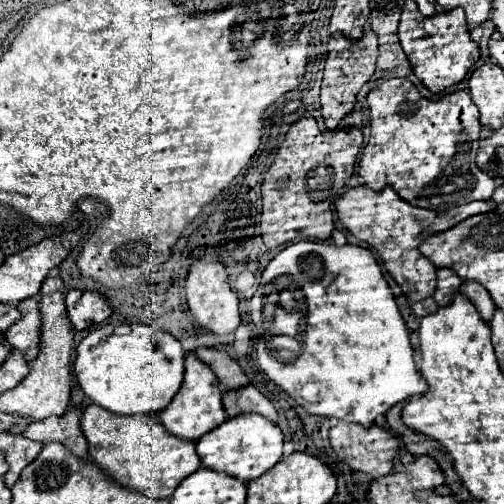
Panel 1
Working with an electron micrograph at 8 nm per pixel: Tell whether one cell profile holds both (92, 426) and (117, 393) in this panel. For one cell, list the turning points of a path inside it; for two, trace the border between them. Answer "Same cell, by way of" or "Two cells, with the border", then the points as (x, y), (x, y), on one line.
Two cells, with the border (93, 403), (102, 406), (102, 409), (109, 410), (109, 412), (112, 412), (113, 414), (122, 414), (124, 417), (134, 417), (135, 414), (159, 414)

